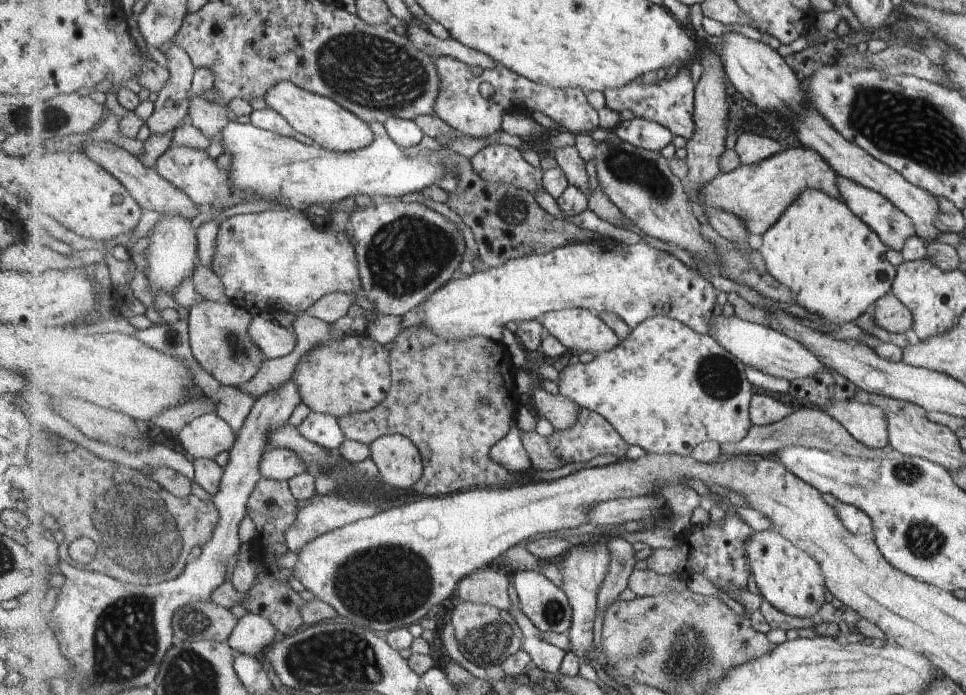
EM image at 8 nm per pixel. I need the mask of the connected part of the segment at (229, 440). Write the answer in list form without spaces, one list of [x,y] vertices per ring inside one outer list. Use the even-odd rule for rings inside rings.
[[[215,411],[192,420],[189,424],[185,425],[185,428],[183,428],[178,435],[180,444],[195,460],[212,459],[215,458],[217,454],[225,452],[225,450],[230,452],[238,440],[238,434],[235,434],[235,430],[231,428],[231,424],[217,416]]]

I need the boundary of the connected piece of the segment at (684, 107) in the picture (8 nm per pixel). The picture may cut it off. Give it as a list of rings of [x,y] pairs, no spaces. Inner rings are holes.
[[[689,66],[679,69],[672,78],[662,75],[636,78],[621,88],[608,88],[604,90],[606,106],[615,112],[629,110],[635,117],[658,122],[668,128],[674,135],[689,140],[696,129],[693,108],[696,99],[696,83],[693,82]]]

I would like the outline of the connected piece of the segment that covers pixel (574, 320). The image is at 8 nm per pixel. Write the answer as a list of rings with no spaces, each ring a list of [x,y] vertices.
[[[563,309],[543,318],[546,333],[556,336],[570,354],[590,352],[594,356],[618,347],[619,336],[589,309]]]

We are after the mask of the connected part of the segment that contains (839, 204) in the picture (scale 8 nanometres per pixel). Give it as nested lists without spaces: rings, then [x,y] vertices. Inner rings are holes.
[[[806,188],[800,194],[799,200],[762,236],[759,248],[768,271],[796,294],[797,304],[824,318],[825,324],[839,326],[845,322],[853,323],[865,312],[872,312],[877,300],[889,292],[897,269],[887,260],[887,249],[874,229],[862,221],[843,200],[814,188]]]

